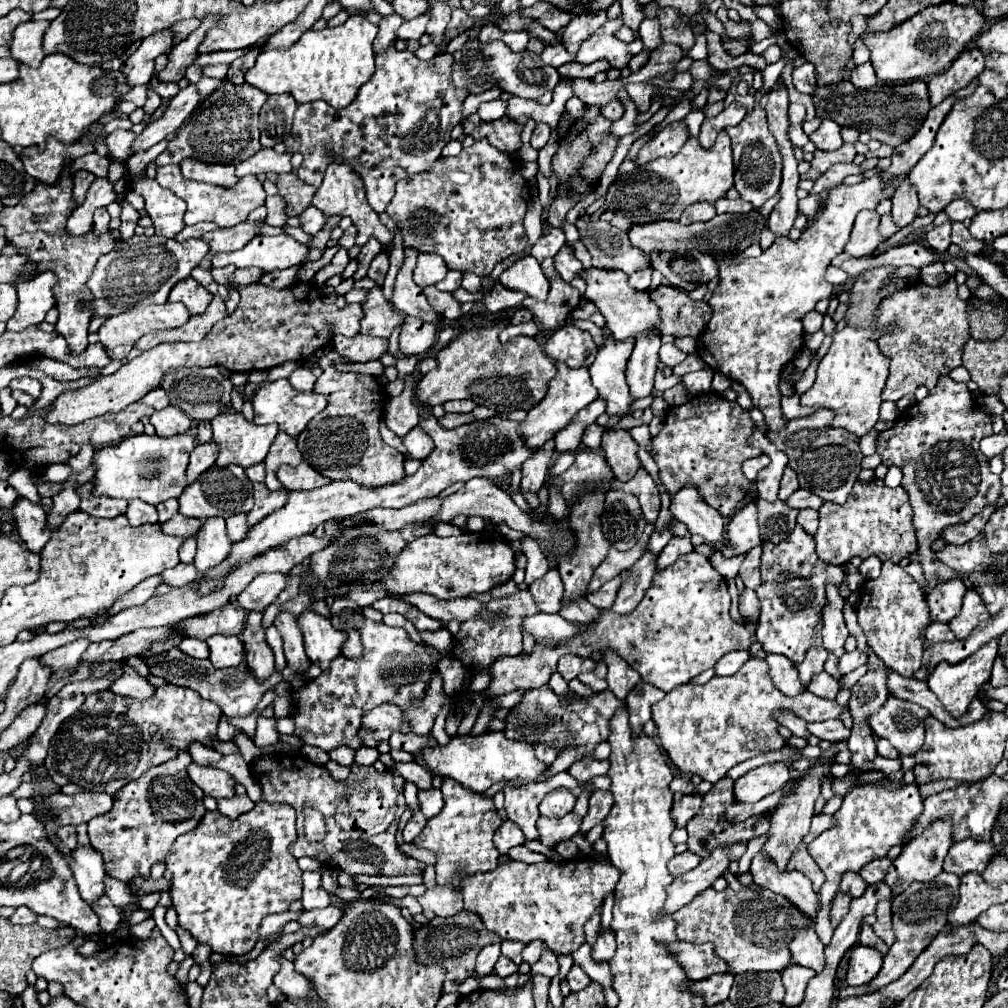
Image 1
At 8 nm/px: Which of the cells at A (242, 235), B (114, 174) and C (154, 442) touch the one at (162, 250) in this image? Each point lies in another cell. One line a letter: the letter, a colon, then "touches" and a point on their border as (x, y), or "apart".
A: touches (205, 243)
B: apart
C: apart

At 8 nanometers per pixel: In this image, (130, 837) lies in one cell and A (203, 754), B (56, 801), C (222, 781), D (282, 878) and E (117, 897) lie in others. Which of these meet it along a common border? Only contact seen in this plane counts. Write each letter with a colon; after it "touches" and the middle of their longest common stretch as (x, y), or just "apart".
A: touches (190, 756)
B: touches (105, 812)
C: touches (193, 781)
D: touches (184, 833)
E: touches (117, 878)

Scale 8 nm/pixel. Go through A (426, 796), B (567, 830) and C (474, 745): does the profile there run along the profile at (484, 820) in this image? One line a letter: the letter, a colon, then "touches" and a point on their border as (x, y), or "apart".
A: touches (441, 808)
B: apart
C: touches (463, 786)

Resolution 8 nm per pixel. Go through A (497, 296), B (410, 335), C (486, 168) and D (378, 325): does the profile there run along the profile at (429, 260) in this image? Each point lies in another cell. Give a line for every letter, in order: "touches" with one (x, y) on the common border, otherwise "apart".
A: apart
B: apart
C: touches (437, 255)
D: apart

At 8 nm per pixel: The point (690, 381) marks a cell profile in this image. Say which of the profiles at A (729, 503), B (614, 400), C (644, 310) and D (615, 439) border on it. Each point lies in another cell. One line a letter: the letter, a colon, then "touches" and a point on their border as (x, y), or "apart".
A: touches (700, 393)
B: apart
C: apart
D: apart

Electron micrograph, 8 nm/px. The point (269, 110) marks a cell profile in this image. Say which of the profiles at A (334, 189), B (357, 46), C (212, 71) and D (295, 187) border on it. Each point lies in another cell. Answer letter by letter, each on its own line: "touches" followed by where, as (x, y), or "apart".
A: apart
B: touches (287, 93)
C: apart
D: apart

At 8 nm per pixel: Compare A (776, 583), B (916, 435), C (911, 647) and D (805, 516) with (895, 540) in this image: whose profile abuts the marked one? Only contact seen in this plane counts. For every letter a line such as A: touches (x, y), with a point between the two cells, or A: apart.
A: touches (822, 559)
B: touches (908, 497)
C: touches (891, 561)
D: touches (818, 523)

